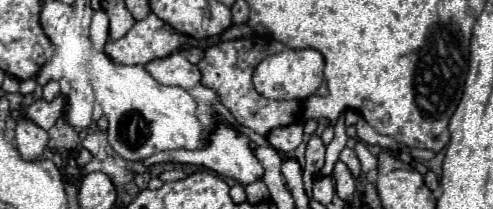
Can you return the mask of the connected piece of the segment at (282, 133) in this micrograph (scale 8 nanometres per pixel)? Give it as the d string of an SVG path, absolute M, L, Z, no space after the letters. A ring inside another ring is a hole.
M290 124L290 126L284 126L284 128L276 128L268 134L268 142L280 150L280 152L290 152L298 146L298 124ZM296 138L296 144L294 140Z

